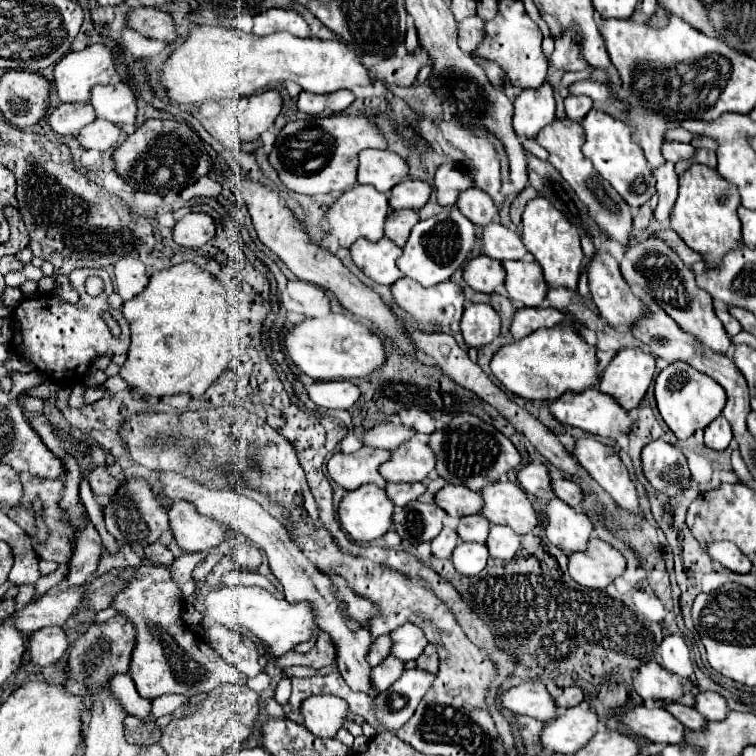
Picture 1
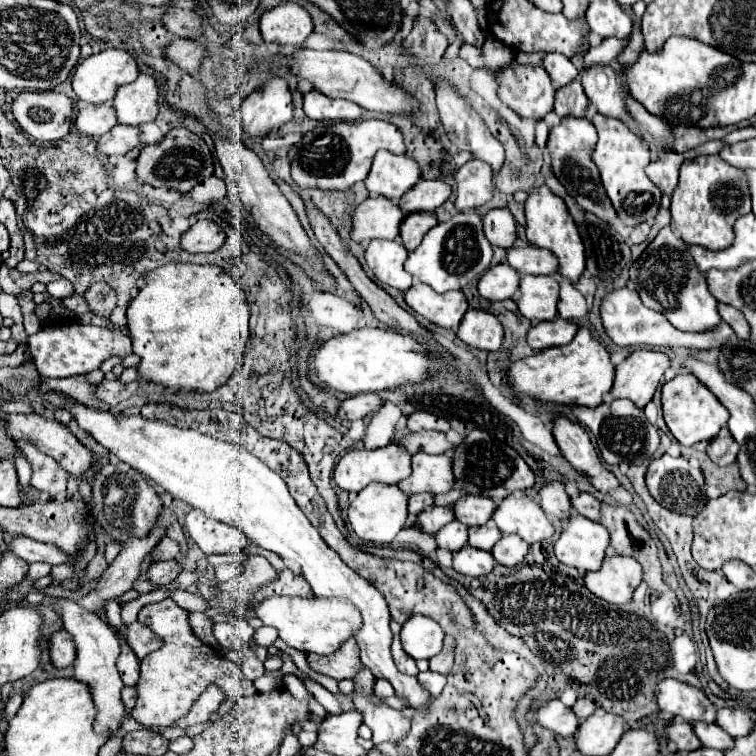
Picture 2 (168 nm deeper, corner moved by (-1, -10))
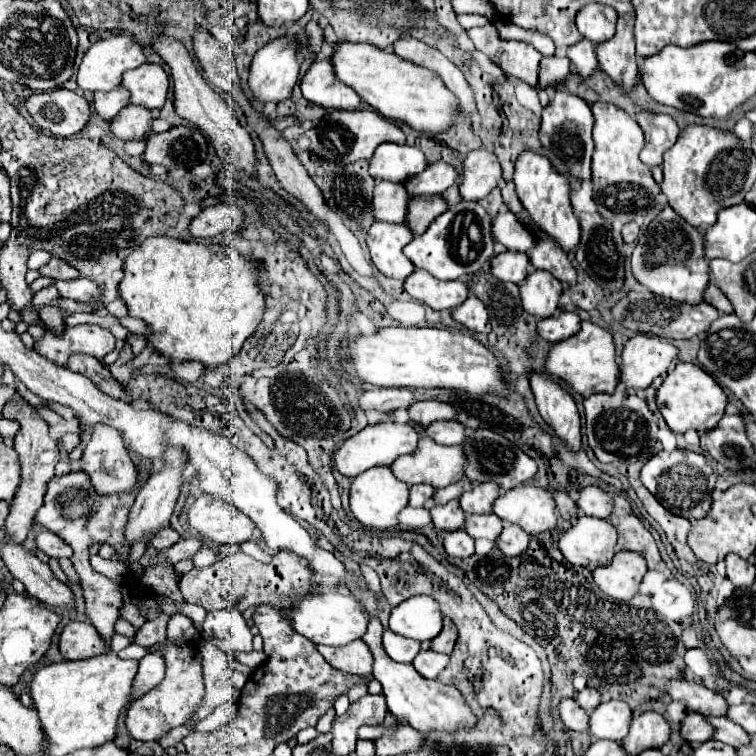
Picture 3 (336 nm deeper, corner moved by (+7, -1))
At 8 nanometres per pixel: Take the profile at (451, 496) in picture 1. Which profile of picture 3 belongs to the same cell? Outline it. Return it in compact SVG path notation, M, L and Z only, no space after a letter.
M483 482L465 492L459 500L461 510L469 514L489 514L491 504L499 496L499 486L495 482Z

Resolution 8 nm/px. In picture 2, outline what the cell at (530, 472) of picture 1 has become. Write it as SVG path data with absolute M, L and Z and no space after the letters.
M551 481L539 491L539 503L547 515L557 515L557 519L565 521L571 517L571 503L569 495L565 493L563 483Z

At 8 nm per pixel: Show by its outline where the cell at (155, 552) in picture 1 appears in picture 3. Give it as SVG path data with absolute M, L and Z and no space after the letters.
M163 528L163 530L159 530L159 532L151 538L149 544L151 544L155 550L163 552L163 550L167 550L169 546L173 546L179 538L181 538L181 536L179 536L173 528Z

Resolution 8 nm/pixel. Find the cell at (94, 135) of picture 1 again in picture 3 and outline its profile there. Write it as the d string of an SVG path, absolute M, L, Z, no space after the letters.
M125 106L111 122L111 134L119 140L141 140L151 132L151 112L143 106Z

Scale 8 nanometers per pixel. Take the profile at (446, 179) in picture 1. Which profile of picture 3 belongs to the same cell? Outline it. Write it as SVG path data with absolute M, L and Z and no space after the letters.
M473 150L463 162L463 176L459 194L463 200L485 198L501 180L501 166L495 154L487 150Z

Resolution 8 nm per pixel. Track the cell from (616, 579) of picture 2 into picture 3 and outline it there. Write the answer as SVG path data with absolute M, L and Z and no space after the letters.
M621 550L613 556L611 564L593 570L593 580L607 596L627 602L635 596L637 586L645 572L647 566L641 554Z

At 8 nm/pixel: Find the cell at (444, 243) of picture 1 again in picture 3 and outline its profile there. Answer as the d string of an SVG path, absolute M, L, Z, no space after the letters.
M461 200L459 204L437 216L423 234L415 236L403 248L403 254L415 264L415 268L427 270L435 278L461 280L477 272L493 256L491 216L481 208L479 202Z

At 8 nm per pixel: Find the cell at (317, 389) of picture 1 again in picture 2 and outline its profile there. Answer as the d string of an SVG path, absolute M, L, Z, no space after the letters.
M361 393L361 395L355 395L355 397L347 397L341 403L341 413L349 421L355 421L355 419L363 419L363 417L371 415L377 407L383 407L385 403L387 401L383 397L379 397L377 393Z

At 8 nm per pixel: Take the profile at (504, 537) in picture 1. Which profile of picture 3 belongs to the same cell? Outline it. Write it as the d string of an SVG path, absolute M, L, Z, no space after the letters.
M505 524L503 532L499 534L499 538L495 540L497 548L505 554L505 556L519 556L527 550L529 544L529 534L523 532L519 526L515 524Z

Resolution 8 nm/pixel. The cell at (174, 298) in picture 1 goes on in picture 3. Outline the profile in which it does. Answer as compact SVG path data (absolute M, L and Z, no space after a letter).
M147 238L125 260L125 276L119 284L121 300L129 308L129 316L141 318L147 328L147 346L169 362L201 362L205 368L217 368L229 362L253 334L263 314L263 294L257 288L257 268L245 260L235 246L181 242L175 238Z

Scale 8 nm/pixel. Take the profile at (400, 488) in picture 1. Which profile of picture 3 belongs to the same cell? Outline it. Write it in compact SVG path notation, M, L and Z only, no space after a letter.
M415 484L409 488L409 506L423 506L433 496L433 486L429 484Z

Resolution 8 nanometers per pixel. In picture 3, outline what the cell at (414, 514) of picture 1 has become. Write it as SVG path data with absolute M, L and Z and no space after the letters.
M463 478L463 480L459 480L455 486L451 484L451 486L447 486L447 488L439 488L439 490L435 490L435 494L433 494L433 498L435 498L435 504L447 504L447 502L451 502L451 500L455 500L455 498L459 498L465 490L469 490L473 486L473 482L469 482L467 478Z

